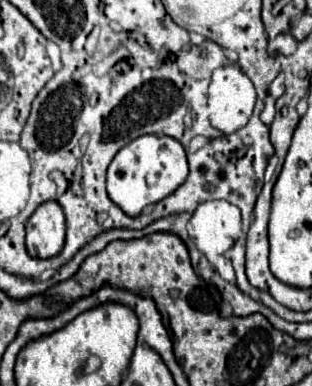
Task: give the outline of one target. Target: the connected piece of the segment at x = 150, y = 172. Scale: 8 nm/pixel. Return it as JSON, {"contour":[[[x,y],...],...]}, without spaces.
{"contour":[[[143,135],[125,145],[107,169],[107,195],[125,215],[137,217],[147,205],[159,203],[163,197],[171,195],[179,185],[185,183],[189,173],[187,155],[179,141],[173,137]]]}

